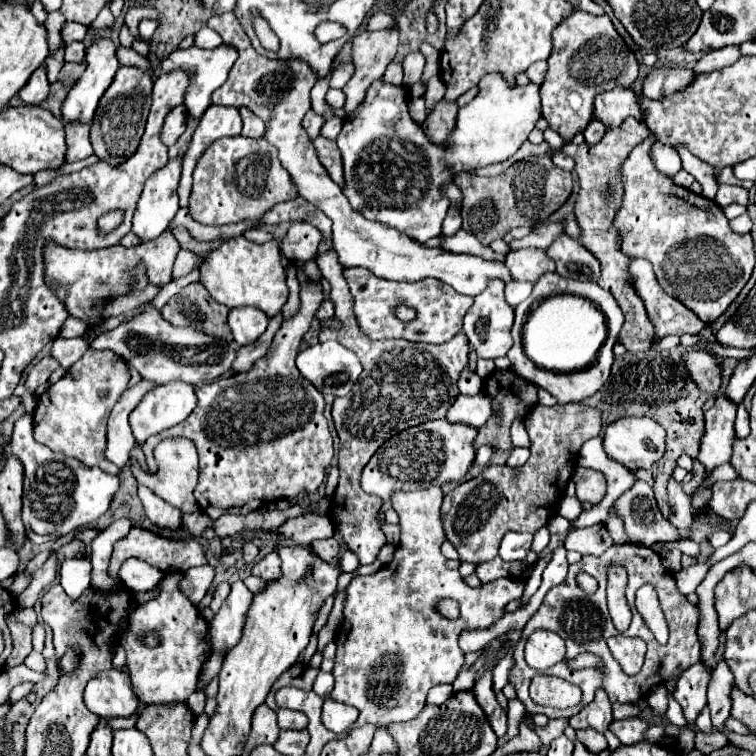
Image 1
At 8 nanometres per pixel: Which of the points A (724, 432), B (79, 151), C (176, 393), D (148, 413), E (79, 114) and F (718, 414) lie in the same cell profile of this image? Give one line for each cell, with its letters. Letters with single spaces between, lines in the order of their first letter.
A F
B
C D
E

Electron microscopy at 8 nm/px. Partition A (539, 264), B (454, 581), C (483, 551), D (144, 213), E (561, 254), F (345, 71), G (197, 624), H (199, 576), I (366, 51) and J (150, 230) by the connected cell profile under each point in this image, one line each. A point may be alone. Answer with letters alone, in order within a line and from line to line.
A
B
C
D J
E
F
G
H
I

